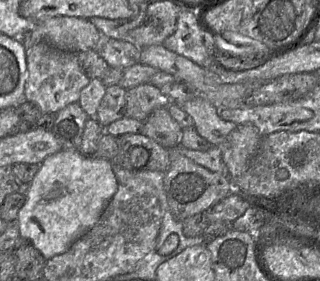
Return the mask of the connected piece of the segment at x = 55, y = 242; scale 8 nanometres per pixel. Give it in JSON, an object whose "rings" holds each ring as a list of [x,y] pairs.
{"rings":[[[61,150],[44,159],[30,184],[21,185],[26,197],[17,219],[21,239],[29,241],[46,260],[49,260],[66,252],[77,239],[98,222],[117,192],[119,181],[113,172],[110,160],[87,156],[79,150]]]}

